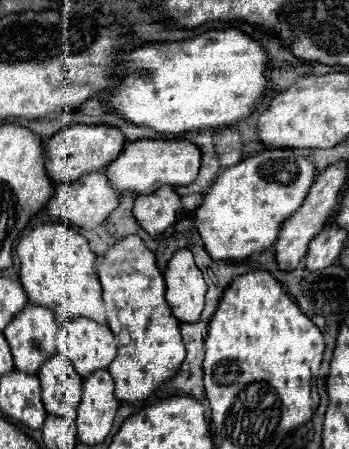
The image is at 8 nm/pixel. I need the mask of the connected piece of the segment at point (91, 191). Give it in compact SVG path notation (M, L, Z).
M102 172L86 174L80 180L76 180L74 184L70 184L70 188L72 188L70 192L64 192L62 186L56 186L56 192L46 206L46 212L52 218L62 218L62 220L76 224L78 228L92 230L92 228L100 226L108 218L108 214L118 206L118 194L114 194L114 190L110 190L110 186L106 186L106 178L102 178Z

